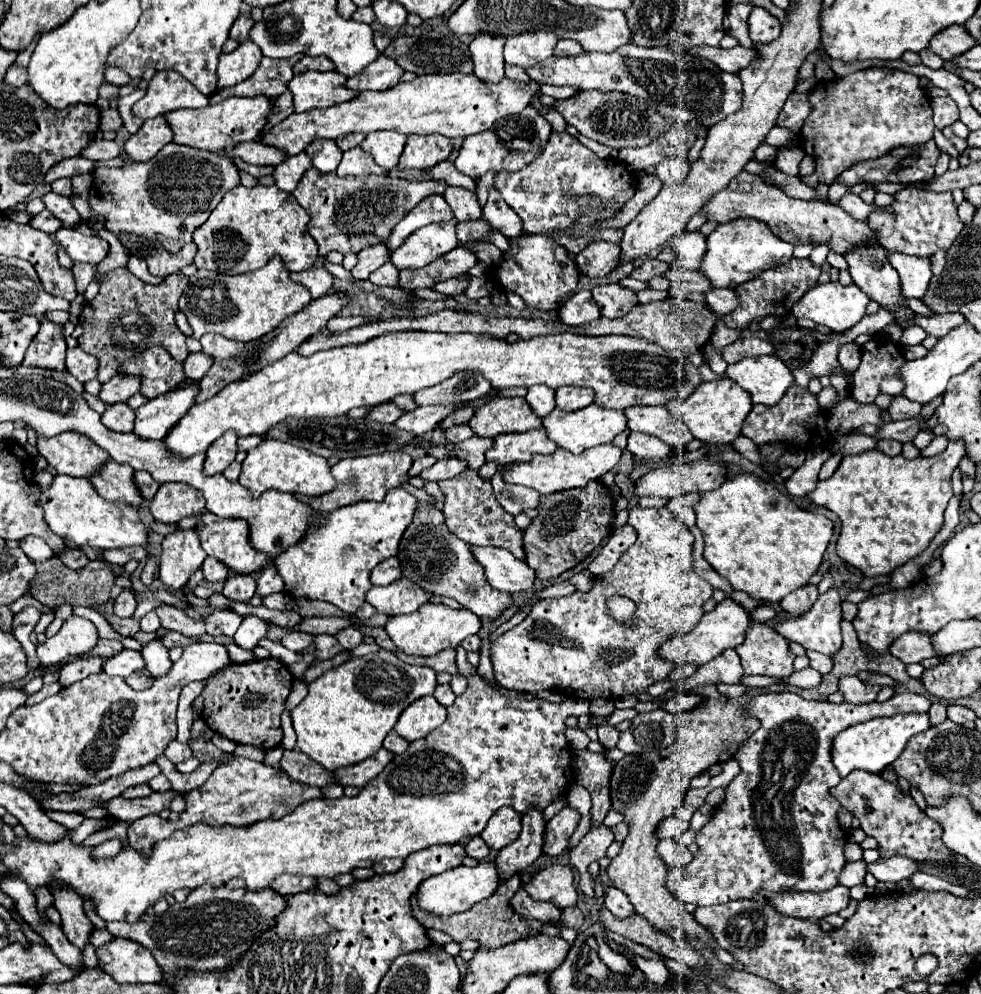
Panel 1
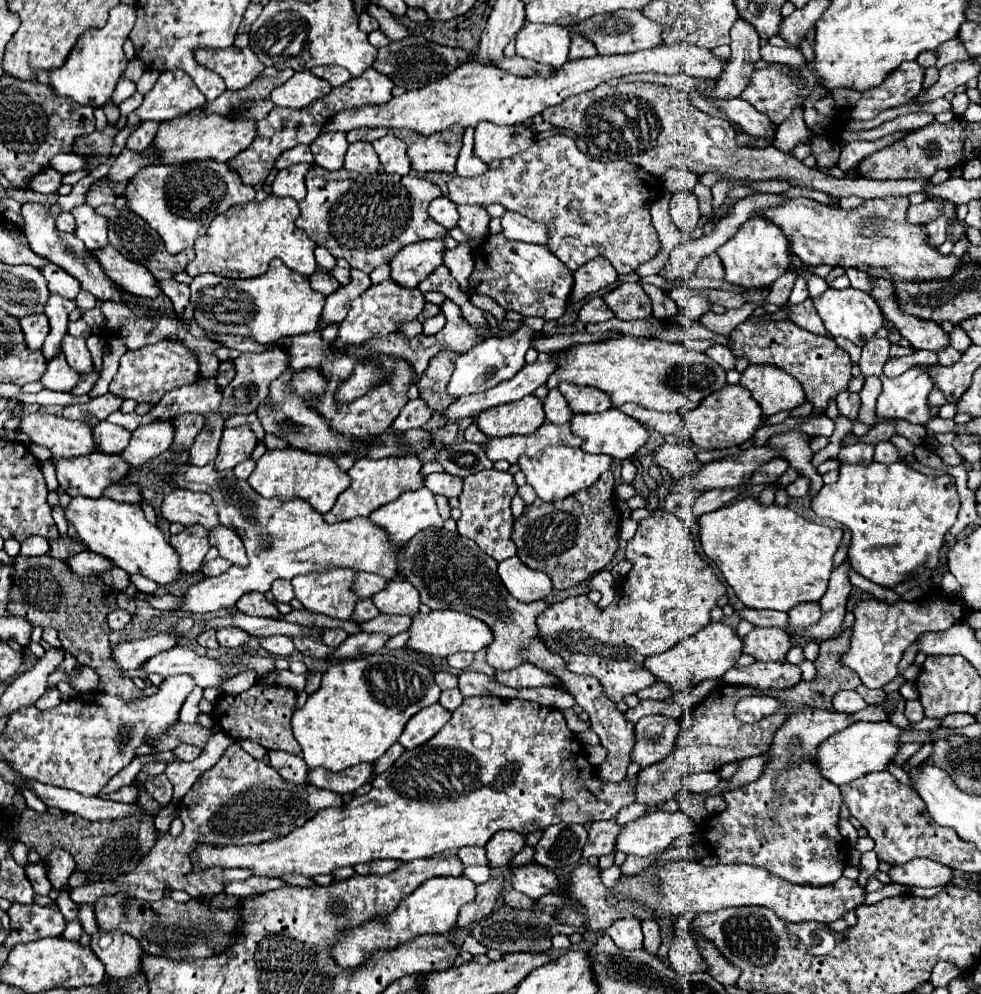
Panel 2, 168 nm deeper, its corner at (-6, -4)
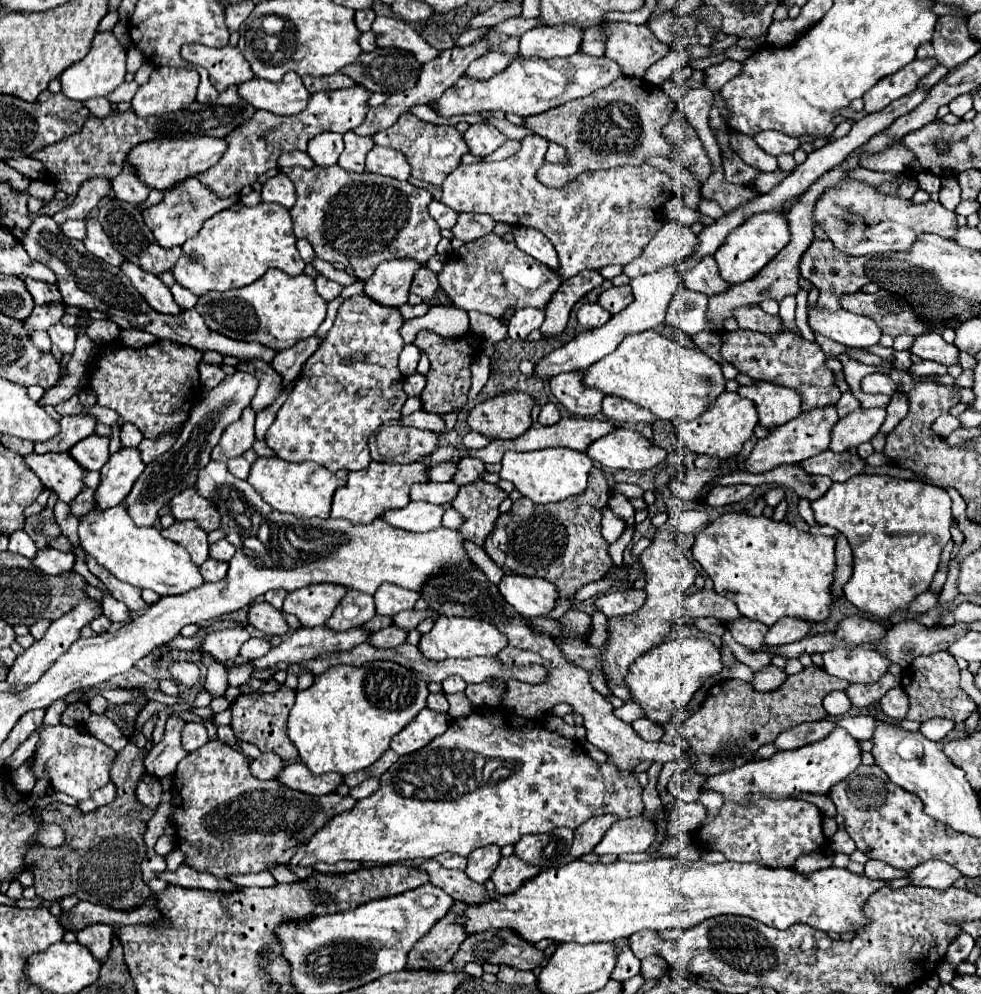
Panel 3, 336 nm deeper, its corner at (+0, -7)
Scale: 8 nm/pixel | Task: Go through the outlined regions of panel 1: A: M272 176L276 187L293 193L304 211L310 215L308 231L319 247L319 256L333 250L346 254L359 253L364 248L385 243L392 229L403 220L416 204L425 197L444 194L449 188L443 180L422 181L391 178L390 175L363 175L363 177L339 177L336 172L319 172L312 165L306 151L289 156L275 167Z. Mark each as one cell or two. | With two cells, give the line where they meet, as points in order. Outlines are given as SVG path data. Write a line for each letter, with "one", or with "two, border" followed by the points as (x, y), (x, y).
A: two, border (312, 167), (299, 178), (293, 192)

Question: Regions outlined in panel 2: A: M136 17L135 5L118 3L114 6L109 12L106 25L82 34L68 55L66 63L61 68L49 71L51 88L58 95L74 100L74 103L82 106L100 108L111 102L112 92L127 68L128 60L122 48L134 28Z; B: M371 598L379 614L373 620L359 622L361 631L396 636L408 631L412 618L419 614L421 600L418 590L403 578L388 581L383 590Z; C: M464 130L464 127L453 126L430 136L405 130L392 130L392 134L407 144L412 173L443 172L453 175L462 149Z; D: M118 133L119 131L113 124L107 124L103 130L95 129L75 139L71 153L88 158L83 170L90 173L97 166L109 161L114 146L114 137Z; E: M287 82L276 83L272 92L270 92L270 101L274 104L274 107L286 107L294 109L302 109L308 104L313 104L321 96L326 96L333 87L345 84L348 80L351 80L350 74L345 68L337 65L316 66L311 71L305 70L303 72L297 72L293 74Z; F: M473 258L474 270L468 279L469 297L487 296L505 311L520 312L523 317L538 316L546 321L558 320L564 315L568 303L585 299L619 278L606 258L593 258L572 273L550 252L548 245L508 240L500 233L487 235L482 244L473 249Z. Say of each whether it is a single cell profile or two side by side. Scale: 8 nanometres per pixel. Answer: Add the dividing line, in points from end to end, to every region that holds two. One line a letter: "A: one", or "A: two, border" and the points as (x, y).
A: one
B: two, border (379, 613), (399, 613), (412, 617)
C: one
D: one
E: two, border (310, 71), (325, 79), (332, 87)
F: two, border (573, 273), (573, 284), (567, 299), (568, 302)

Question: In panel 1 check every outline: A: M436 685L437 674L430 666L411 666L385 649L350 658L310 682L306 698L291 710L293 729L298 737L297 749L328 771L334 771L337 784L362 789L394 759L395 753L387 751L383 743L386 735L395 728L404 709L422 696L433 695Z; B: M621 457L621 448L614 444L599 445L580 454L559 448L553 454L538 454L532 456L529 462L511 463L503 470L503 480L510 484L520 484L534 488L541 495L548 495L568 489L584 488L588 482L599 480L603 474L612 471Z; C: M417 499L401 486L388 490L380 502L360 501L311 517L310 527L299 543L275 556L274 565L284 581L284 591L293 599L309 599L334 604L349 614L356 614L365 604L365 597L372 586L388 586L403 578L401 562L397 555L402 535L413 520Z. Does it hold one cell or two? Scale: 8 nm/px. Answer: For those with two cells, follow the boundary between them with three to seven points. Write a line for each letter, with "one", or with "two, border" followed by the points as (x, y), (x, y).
A: two, border (382, 746), (362, 762), (351, 766), (339, 767), (334, 771)
B: one
C: two, border (396, 556), (393, 555), (382, 559), (371, 570), (369, 578), (373, 584)

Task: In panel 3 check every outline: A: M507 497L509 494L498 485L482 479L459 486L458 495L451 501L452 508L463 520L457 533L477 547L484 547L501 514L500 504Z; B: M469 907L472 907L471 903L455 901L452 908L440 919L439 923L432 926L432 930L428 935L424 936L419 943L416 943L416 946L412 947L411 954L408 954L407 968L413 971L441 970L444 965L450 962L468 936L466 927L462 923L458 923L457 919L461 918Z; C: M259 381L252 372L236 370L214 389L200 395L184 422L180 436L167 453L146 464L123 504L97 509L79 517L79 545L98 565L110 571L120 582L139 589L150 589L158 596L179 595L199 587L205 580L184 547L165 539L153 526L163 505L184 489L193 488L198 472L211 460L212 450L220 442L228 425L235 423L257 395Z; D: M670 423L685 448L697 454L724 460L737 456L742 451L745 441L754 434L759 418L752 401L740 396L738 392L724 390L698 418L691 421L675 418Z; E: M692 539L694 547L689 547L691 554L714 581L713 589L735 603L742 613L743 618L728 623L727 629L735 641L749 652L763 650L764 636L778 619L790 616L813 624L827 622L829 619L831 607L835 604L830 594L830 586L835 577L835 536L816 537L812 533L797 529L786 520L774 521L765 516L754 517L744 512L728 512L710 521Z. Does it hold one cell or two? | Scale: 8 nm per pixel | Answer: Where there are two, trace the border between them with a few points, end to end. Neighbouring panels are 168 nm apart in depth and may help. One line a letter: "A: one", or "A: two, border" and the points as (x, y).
A: one
B: one
C: two, border (124, 503), (129, 517), (137, 526), (153, 526)
D: one
E: two, border (743, 617), (746, 616), (753, 620), (764, 622), (769, 627)

